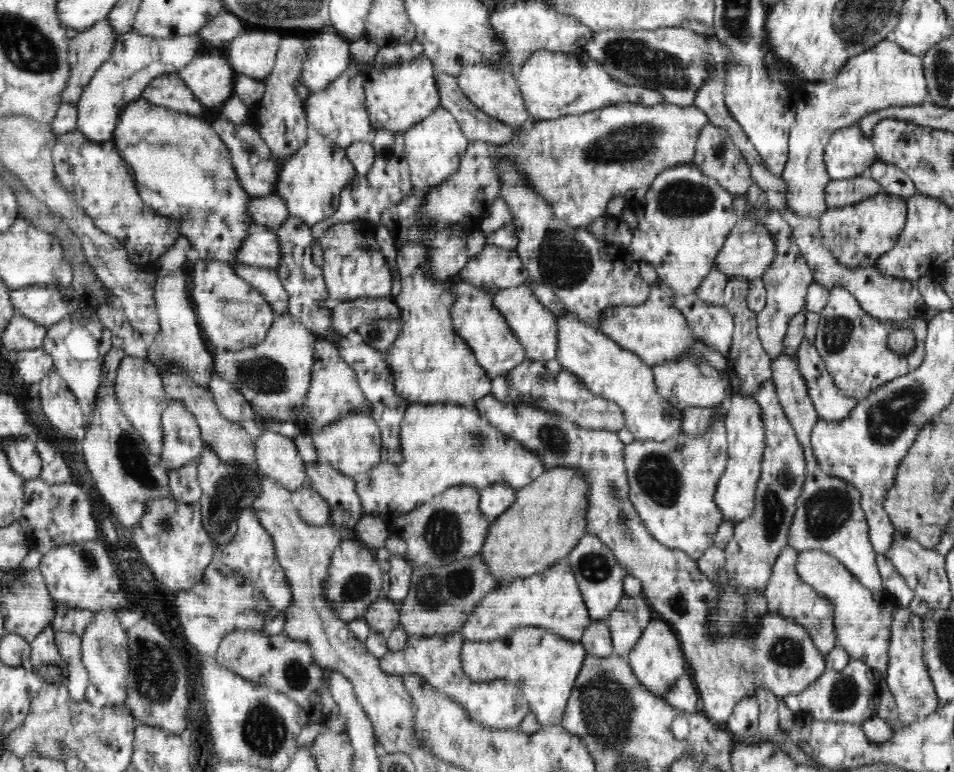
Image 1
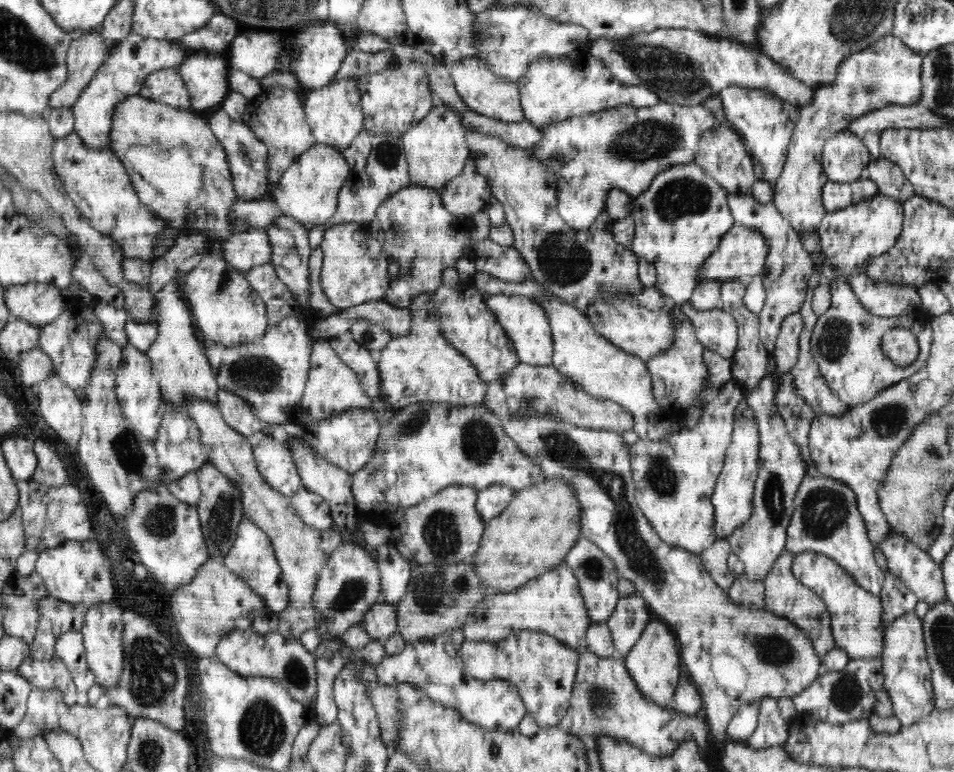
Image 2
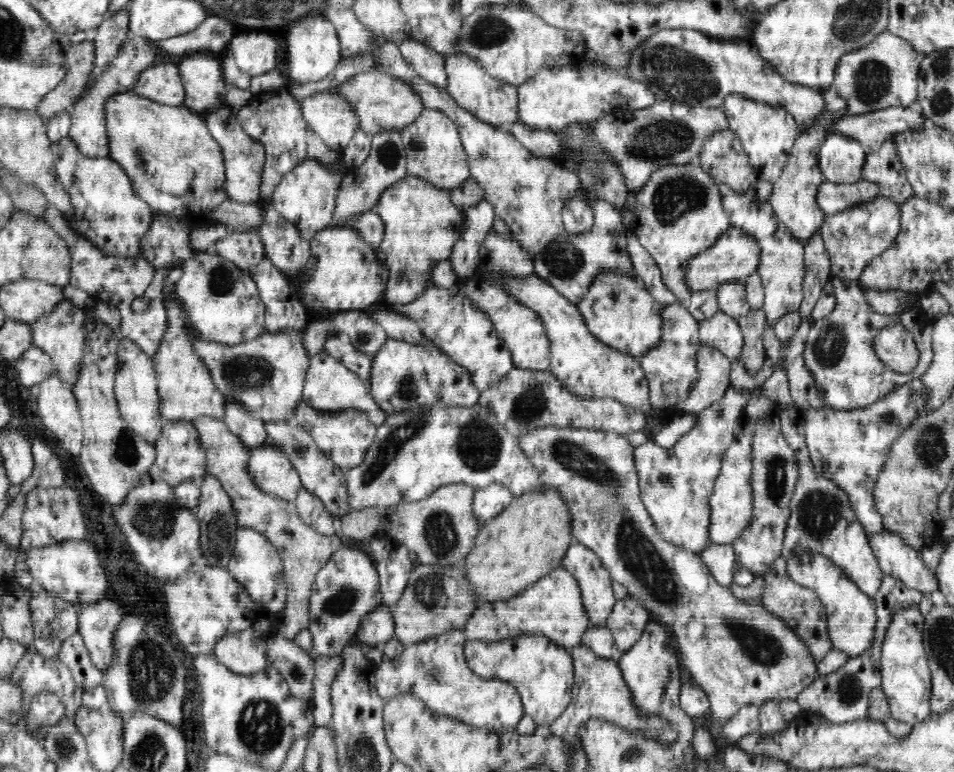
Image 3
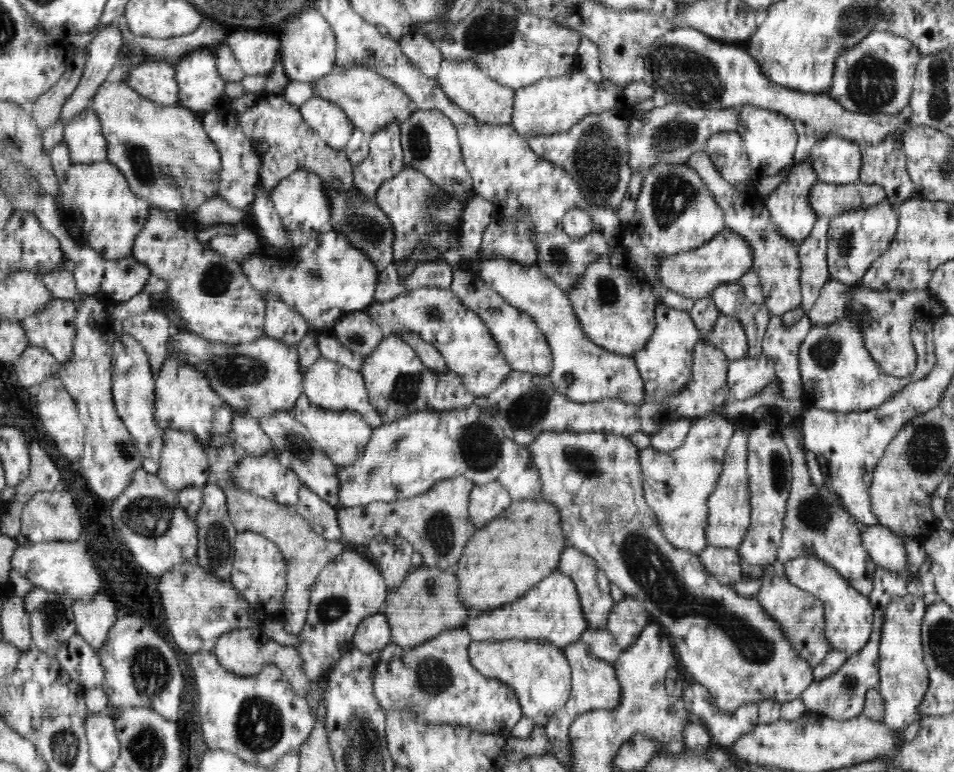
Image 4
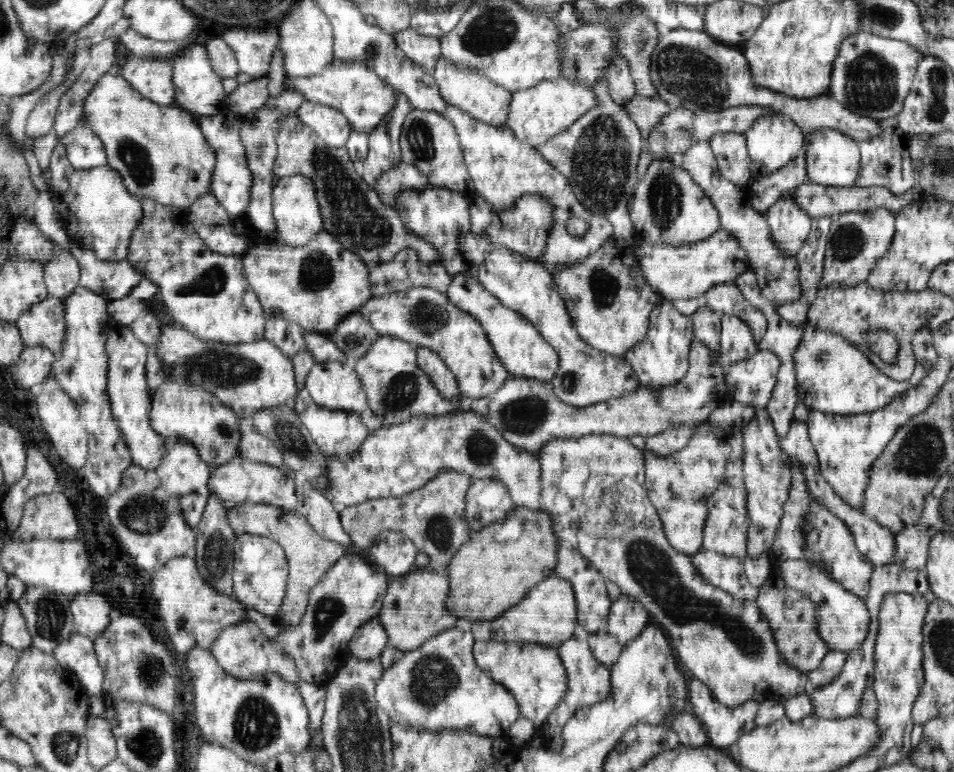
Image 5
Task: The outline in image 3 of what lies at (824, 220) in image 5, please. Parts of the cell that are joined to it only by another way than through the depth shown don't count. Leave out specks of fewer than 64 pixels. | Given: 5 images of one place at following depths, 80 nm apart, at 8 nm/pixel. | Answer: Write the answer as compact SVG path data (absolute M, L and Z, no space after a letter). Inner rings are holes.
M820 230L804 241L806 274L803 280L803 301L799 308L802 320L814 322L812 311L824 285L831 280L831 260L824 247Z

